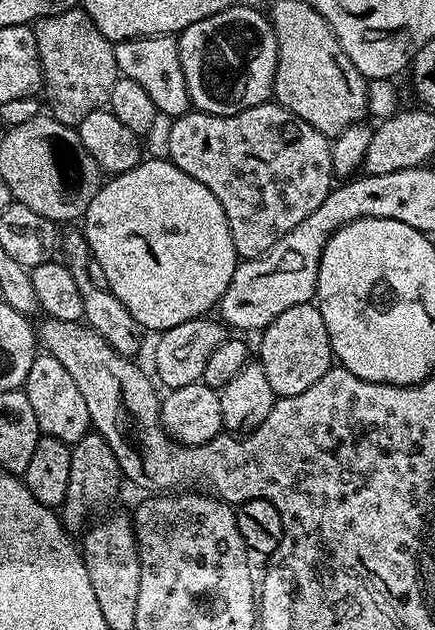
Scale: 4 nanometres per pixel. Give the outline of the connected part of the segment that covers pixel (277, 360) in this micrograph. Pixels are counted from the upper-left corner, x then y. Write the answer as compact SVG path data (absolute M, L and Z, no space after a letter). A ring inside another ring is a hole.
M313 302L295 304L295 308L287 308L287 312L275 316L275 320L260 331L259 338L259 361L277 398L290 398L299 396L299 392L307 392L307 388L311 388L311 384L315 384L315 380L334 365L327 324L323 324L323 316Z

